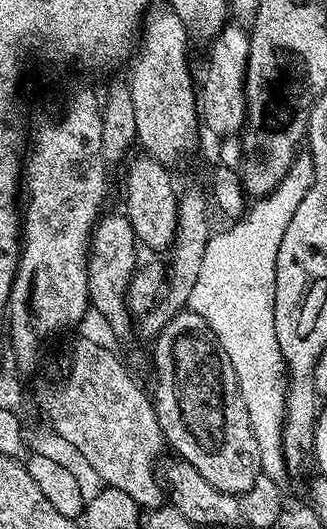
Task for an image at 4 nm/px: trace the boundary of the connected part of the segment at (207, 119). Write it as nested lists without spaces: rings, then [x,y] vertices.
[[[228,24],[211,39],[212,51],[208,54],[208,67],[204,79],[199,80],[196,91],[196,116],[201,127],[204,126],[216,137],[223,140],[239,135],[244,129],[246,116],[246,96],[244,95],[244,70],[248,67],[250,52],[249,31],[240,24]]]

